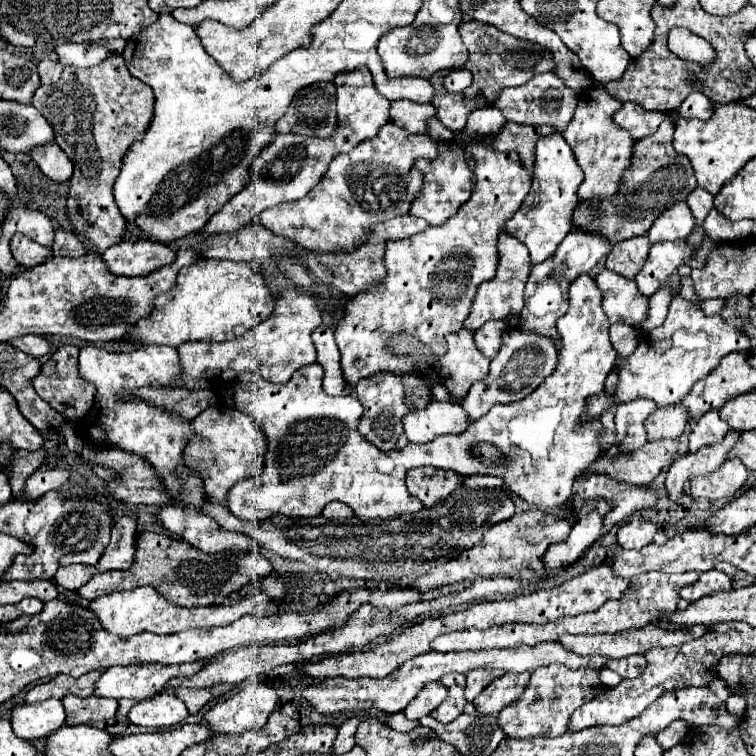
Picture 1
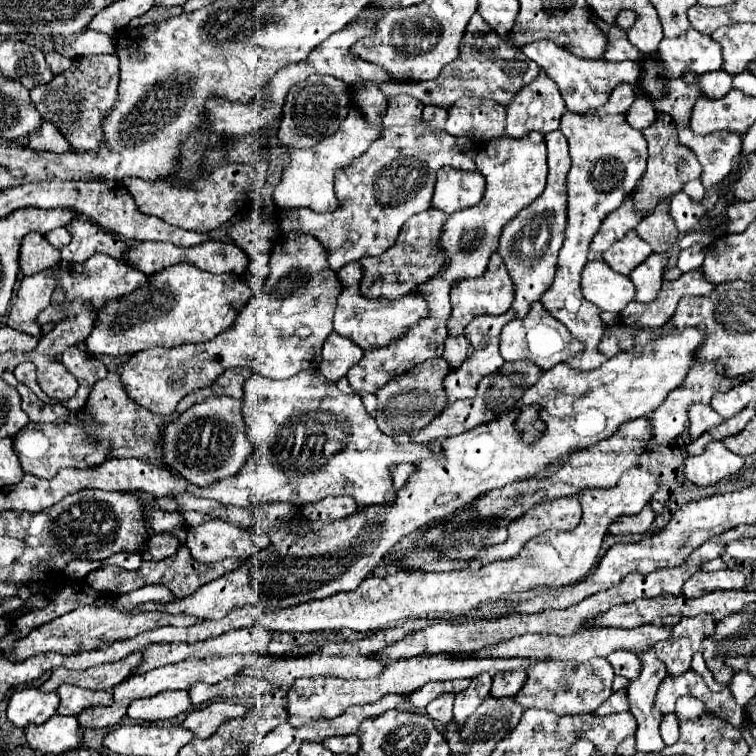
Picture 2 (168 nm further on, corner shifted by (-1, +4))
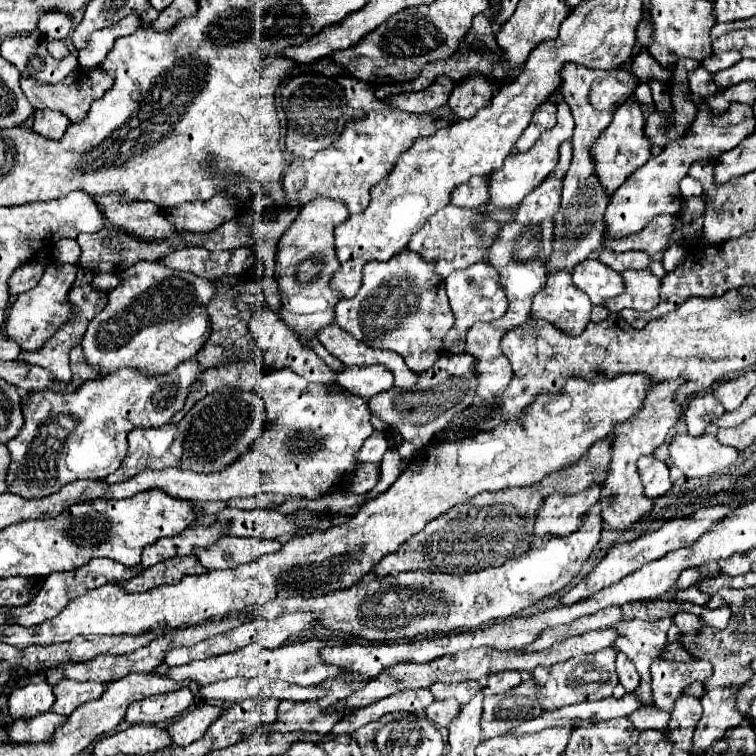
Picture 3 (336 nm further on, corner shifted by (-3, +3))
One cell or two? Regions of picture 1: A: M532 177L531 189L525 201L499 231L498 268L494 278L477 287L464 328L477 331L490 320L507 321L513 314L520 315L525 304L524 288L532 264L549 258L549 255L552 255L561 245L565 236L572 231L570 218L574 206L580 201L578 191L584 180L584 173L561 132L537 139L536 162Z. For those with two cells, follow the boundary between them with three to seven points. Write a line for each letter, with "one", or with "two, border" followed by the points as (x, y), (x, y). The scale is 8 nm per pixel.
A: two, border (505, 226), (514, 237), (517, 237), (527, 247), (532, 263)

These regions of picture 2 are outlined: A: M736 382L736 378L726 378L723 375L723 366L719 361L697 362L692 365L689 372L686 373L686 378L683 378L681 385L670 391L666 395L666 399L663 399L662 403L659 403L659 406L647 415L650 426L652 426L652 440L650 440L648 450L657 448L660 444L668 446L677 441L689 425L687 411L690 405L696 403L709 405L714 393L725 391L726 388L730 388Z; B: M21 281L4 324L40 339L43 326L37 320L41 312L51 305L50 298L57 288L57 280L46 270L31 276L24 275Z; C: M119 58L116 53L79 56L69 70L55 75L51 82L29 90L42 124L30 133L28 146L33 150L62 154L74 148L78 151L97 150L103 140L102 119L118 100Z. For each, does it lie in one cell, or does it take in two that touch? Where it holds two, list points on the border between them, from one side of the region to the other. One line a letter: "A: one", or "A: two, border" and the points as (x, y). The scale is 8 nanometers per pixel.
A: one
B: one
C: two, border (42, 119), (51, 121), (71, 147)

